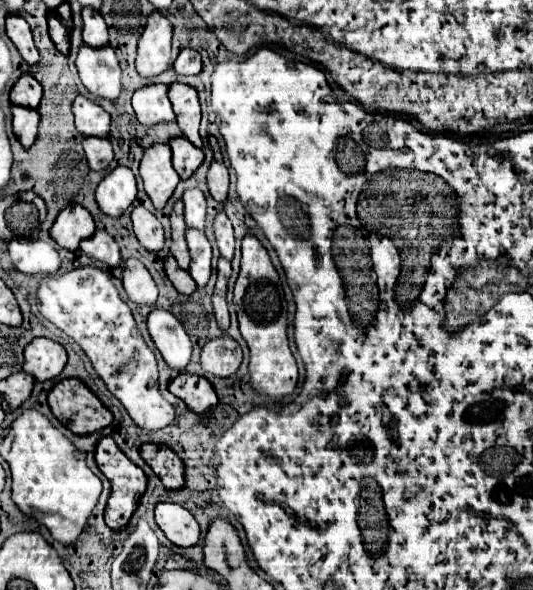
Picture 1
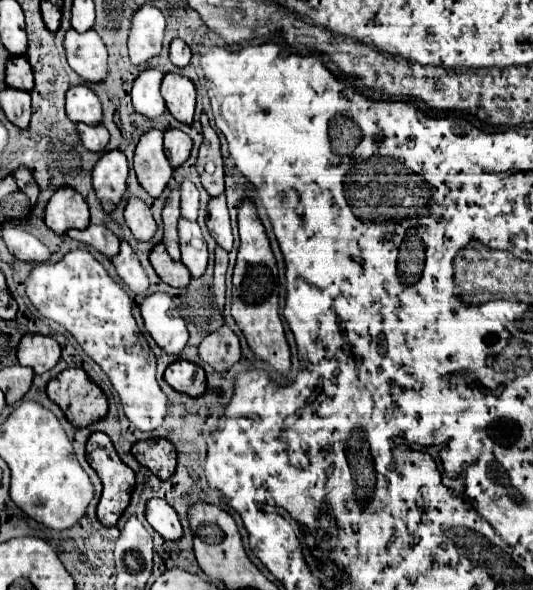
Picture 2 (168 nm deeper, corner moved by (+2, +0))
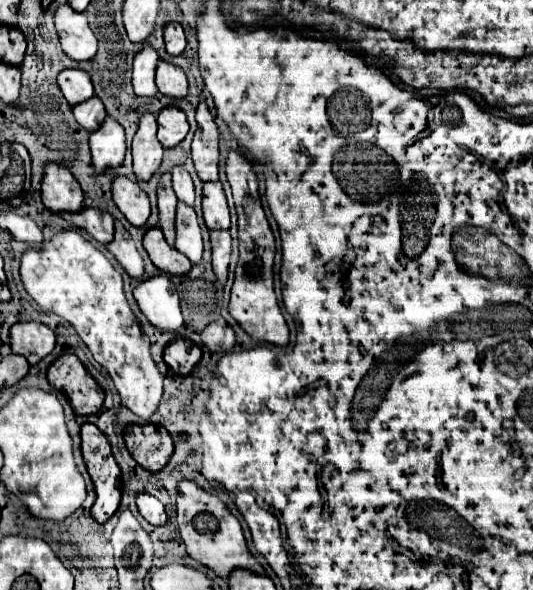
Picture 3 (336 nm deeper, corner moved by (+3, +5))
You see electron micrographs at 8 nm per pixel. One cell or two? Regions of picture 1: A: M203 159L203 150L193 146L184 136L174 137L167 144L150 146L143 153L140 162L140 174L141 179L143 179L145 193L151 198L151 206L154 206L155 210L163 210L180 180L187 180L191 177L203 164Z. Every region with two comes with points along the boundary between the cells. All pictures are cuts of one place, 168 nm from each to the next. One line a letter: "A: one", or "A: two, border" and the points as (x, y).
A: two, border (169, 143), (172, 168), (181, 179)

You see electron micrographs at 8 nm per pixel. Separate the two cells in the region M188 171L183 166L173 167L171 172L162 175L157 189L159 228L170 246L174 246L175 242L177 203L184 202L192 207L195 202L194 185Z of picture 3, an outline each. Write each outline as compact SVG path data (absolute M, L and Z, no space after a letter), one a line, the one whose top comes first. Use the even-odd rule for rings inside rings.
M183 166L173 167L171 170L173 189L179 202L184 202L189 207L194 206L194 185L192 184L191 172Z
M171 172L162 175L158 189L157 201L159 211L159 228L170 246L175 242L175 214L177 210L178 198L173 189Z

